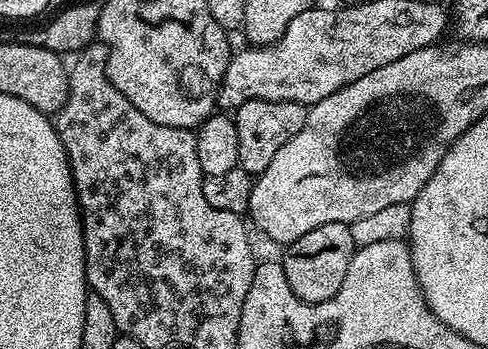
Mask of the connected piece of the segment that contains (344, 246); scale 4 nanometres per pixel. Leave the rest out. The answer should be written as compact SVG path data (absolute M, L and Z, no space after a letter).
M329 223L320 225L320 229L312 229L312 233L304 233L304 237L289 244L283 250L286 252L280 256L284 277L288 277L288 285L292 289L292 293L296 293L296 297L300 297L300 301L305 303L319 303L336 297L336 289L340 289L340 285L344 285L344 273L348 273L348 261L352 261L355 250L352 233L347 224Z

